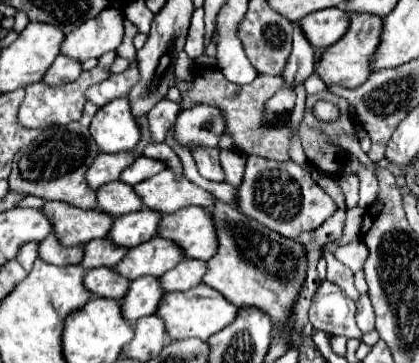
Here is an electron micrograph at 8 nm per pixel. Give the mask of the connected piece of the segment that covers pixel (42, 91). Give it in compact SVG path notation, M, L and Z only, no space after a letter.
M109 51L109 55L103 55L97 63L97 67L89 69L89 71L83 71L81 77L69 85L63 85L63 87L49 87L45 85L43 81L39 83L31 83L27 85L27 95L25 95L25 101L19 109L19 121L29 127L29 129L37 129L37 127L47 127L51 123L59 123L59 125L67 125L71 121L77 121L81 119L81 113L83 113L83 105L85 105L85 91L87 87L95 85L95 83L101 83L105 81L109 75L111 75L111 65L115 61L115 51Z

